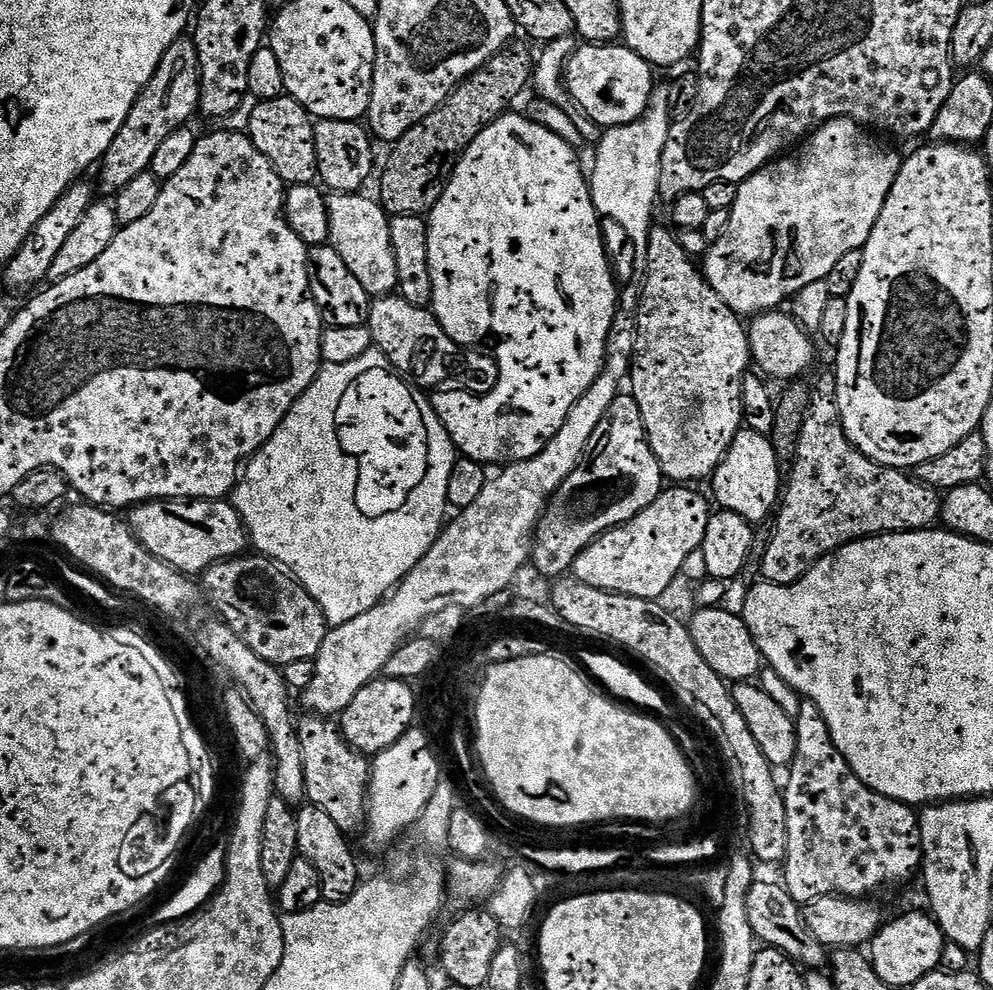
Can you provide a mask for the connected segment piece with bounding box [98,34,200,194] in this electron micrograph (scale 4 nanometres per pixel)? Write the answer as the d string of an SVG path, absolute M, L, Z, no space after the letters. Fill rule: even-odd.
M185 34L177 38L162 54L162 62L158 70L154 70L154 78L140 92L134 102L126 122L122 122L122 130L110 142L110 150L106 150L103 160L99 161L100 188L109 194L122 191L138 174L149 171L153 167L152 159L160 152L160 147L191 118L197 115L200 106L200 63L195 39Z

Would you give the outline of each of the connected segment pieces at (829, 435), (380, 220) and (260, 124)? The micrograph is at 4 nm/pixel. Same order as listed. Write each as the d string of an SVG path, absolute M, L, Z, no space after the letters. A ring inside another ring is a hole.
M828 370L828 373L812 388L812 405L804 416L802 434L796 447L796 459L792 461L790 471L792 471L792 477L789 480L787 477L786 487L782 492L782 503L779 505L778 515L775 517L775 520L777 519L776 528L771 529L772 540L768 543L768 549L760 567L760 576L770 584L792 584L795 580L801 580L821 558L829 556L831 552L838 551L844 544L849 544L855 540L865 540L868 536L880 536L883 532L921 532L924 528L933 527L942 516L942 496L937 489L928 484L923 484L920 479L907 471L898 468L887 468L870 458L866 458L851 444L844 432L844 422L840 419L840 407L836 404L836 374L832 370Z
M334 192L328 196L330 214L330 246L346 262L350 274L366 286L369 296L379 298L395 293L398 282L398 266L394 262L394 250L390 242L390 216L379 199L364 196L360 192Z
M285 94L273 100L259 101L250 118L246 135L268 159L270 166L274 166L285 185L310 184L317 179L316 125L313 117L293 96Z

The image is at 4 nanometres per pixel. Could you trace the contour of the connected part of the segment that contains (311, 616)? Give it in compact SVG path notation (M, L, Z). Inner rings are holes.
M245 554L210 566L202 574L202 592L216 607L215 615L227 623L250 650L270 664L285 666L300 664L303 660L315 661L330 631L318 602L310 598L287 568L270 556Z

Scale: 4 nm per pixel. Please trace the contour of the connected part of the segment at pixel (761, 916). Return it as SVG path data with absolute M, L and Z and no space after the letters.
M756 880L747 898L748 921L761 943L787 952L796 963L810 970L823 969L828 962L828 950L809 933L803 920L801 905L781 883Z

